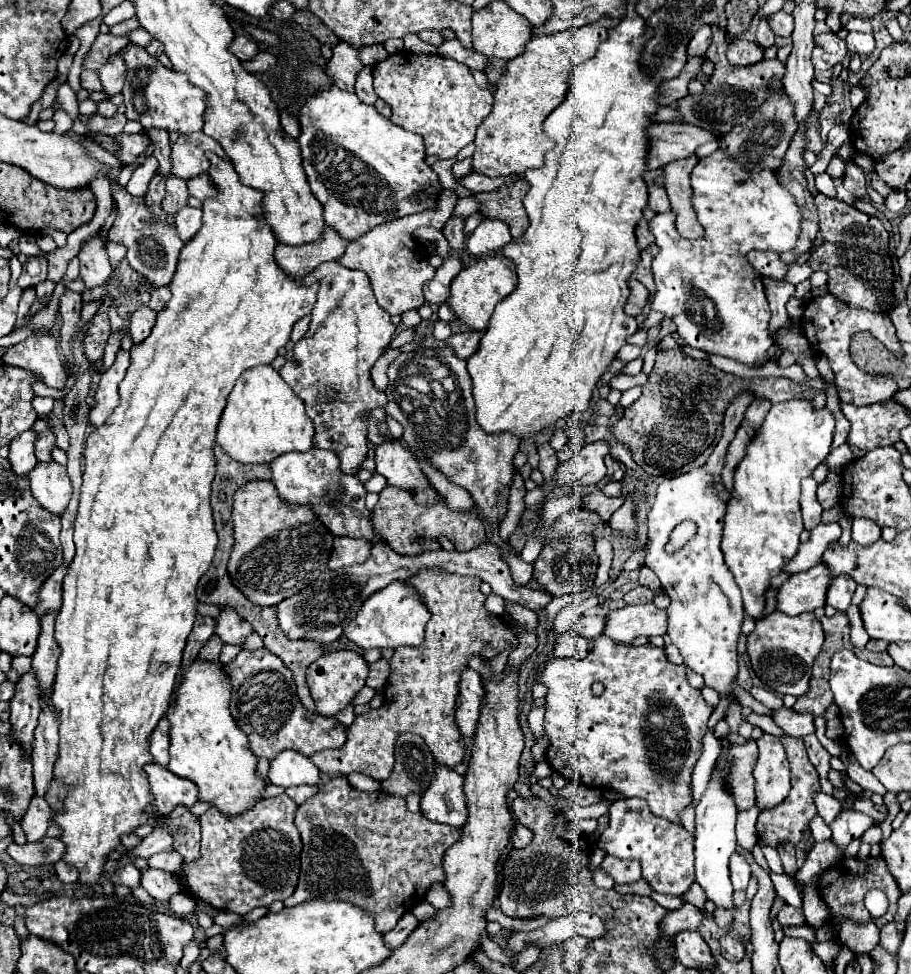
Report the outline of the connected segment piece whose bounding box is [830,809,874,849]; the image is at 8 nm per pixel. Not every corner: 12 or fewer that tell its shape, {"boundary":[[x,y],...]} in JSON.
{"boundary":[[842,809],[830,825],[840,849],[862,835],[874,819],[854,809]]}

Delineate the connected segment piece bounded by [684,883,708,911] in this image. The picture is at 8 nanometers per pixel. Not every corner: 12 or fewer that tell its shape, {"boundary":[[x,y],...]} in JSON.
{"boundary":[[694,883],[686,893],[684,901],[704,911],[706,893]]}

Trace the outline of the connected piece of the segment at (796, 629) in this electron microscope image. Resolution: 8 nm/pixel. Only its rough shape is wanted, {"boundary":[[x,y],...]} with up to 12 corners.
{"boundary":[[814,613],[756,621],[746,651],[778,695],[808,691],[824,643]]}

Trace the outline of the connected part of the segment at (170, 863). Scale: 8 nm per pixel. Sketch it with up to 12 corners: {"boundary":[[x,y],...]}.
{"boundary":[[172,847],[152,855],[148,865],[174,873],[182,865],[182,855]]}

